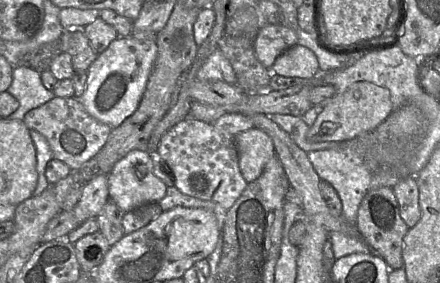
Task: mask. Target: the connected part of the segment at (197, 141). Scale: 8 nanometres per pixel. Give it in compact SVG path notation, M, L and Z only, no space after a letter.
M188 117L162 136L156 157L171 168L174 187L182 193L199 200L215 202L229 210L248 185L239 167L235 136L217 129L212 123Z

